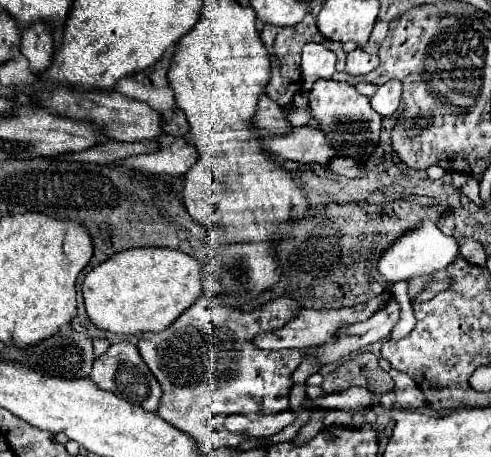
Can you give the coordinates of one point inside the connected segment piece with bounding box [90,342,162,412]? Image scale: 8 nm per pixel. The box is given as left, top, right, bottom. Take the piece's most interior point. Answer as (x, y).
(120, 369)

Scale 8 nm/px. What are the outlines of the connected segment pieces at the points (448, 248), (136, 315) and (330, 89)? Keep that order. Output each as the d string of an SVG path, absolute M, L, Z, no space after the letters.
M424 220L416 230L406 232L400 240L396 240L378 260L380 274L392 284L398 280L408 280L416 274L434 274L438 270L444 270L454 258L458 256L458 244L452 236L446 236L438 230L438 226L432 220Z
M142 248L142 250L126 250L122 254L114 254L114 258L92 268L82 284L84 308L92 320L92 324L106 332L116 334L142 334L142 332L162 332L166 330L184 310L188 310L202 294L202 264L186 256L178 250L162 250L162 248Z
M318 80L310 92L310 110L312 118L320 122L320 128L326 132L326 136L334 138L338 146L346 146L348 158L368 158L378 146L382 116L372 110L370 100L358 94L354 86L342 82L338 84L334 80Z

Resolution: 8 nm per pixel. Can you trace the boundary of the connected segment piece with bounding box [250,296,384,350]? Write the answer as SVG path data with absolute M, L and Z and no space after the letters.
M374 296L364 304L358 304L352 308L342 308L342 310L300 310L290 322L284 324L284 328L274 330L274 332L260 332L250 340L254 346L264 348L264 350L282 350L282 348L310 350L310 346L320 346L320 342L332 342L334 330L338 326L346 326L346 324L354 324L354 322L362 322L362 320L370 318L372 314L376 314L382 308L382 304L384 304L382 298Z

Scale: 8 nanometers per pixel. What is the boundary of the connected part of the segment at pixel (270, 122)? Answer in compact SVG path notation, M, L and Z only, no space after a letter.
M266 94L260 98L258 102L258 112L254 118L254 124L268 136L284 136L288 132L292 132L292 124L286 120L284 110L270 100Z

